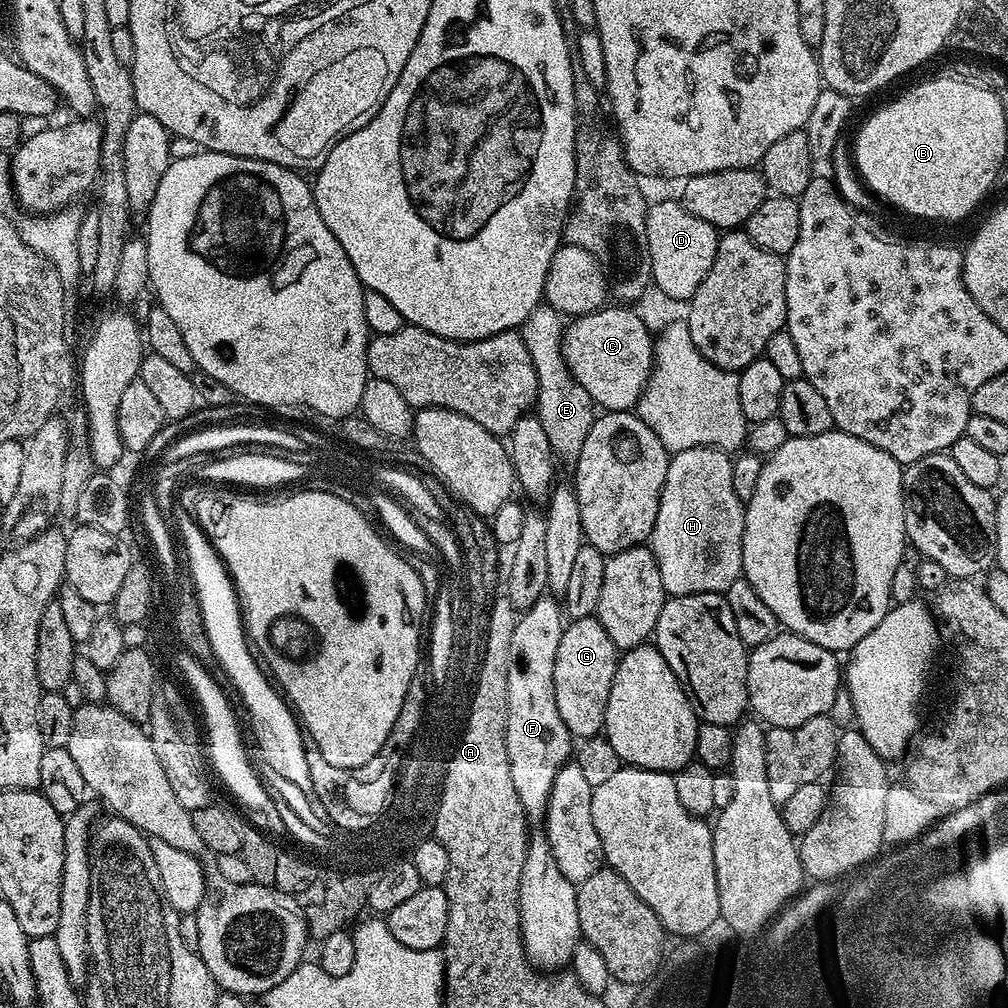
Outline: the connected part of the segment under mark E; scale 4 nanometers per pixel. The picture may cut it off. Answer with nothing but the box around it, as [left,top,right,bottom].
[518,302,596,464]

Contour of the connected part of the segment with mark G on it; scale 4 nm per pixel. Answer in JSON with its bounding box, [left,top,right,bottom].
[554,616,618,738]

